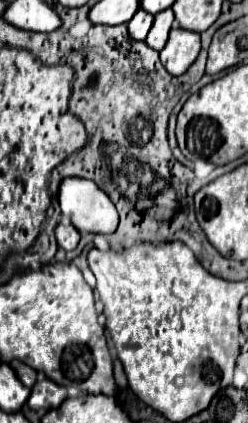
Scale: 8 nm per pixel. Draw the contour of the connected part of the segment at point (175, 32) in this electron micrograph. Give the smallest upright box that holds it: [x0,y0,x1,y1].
[159,28,201,74]

